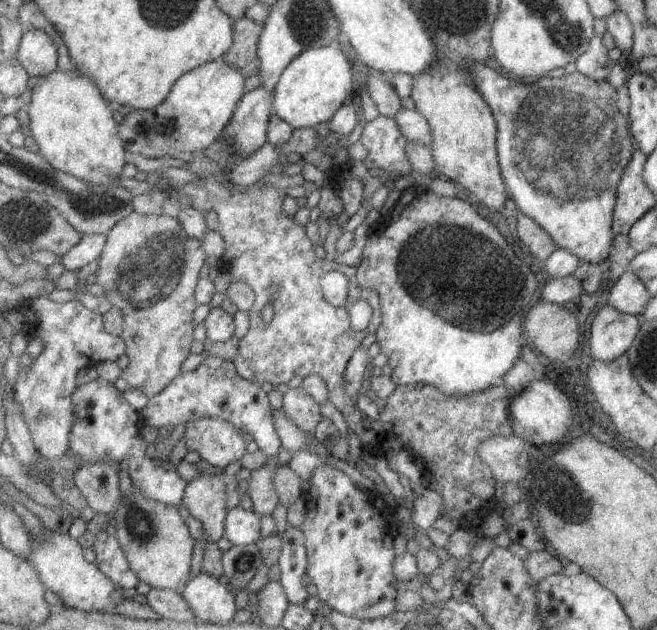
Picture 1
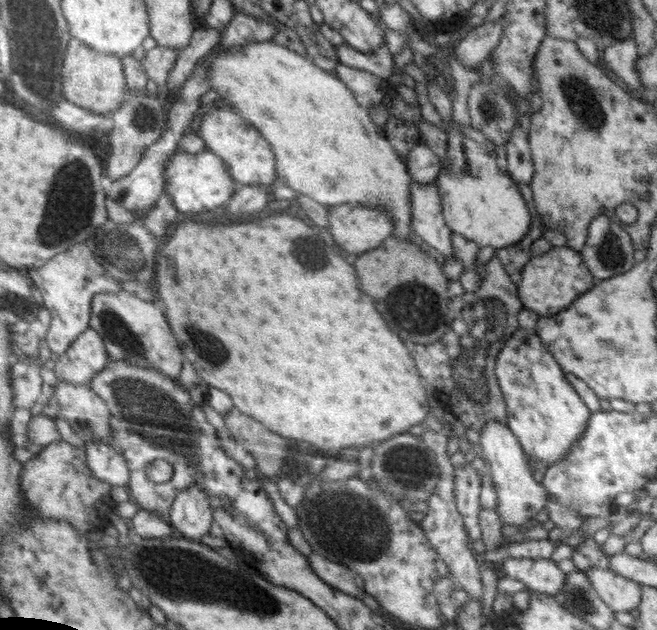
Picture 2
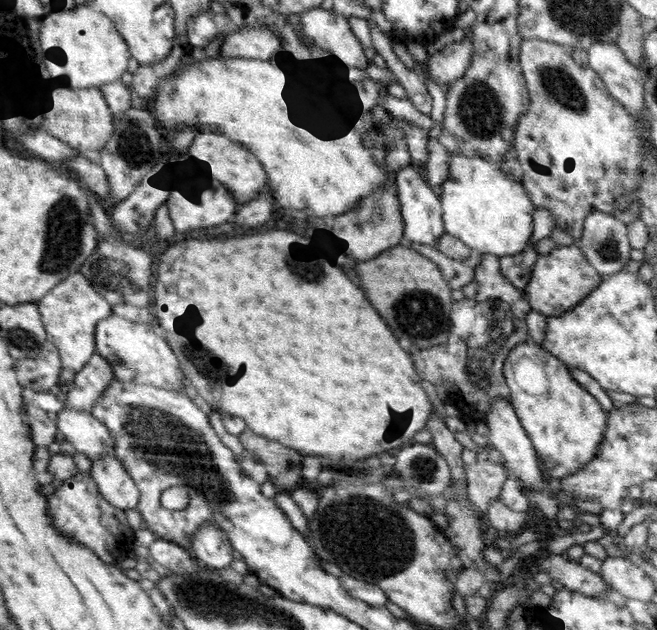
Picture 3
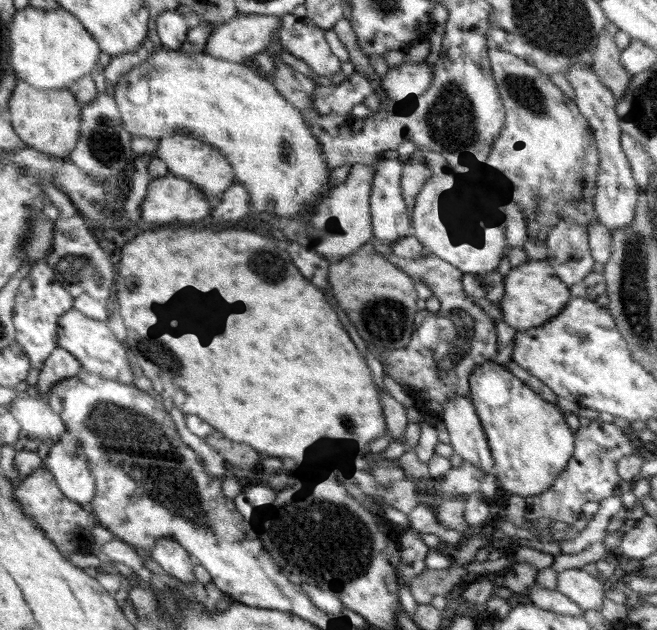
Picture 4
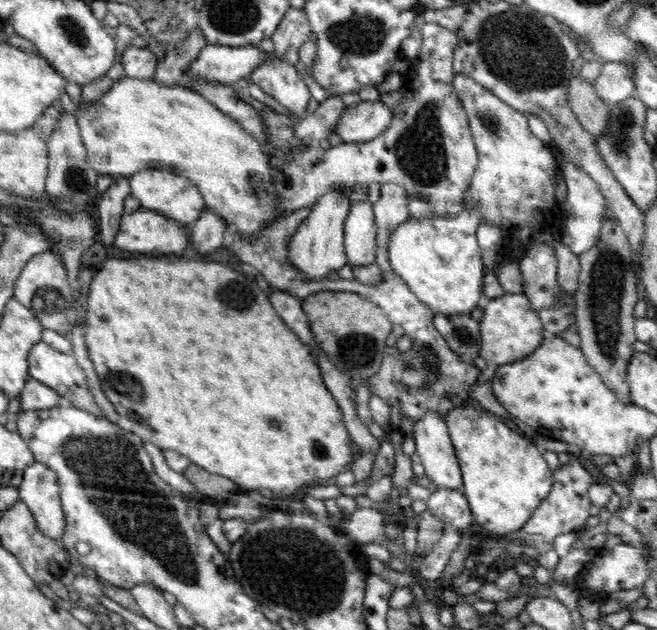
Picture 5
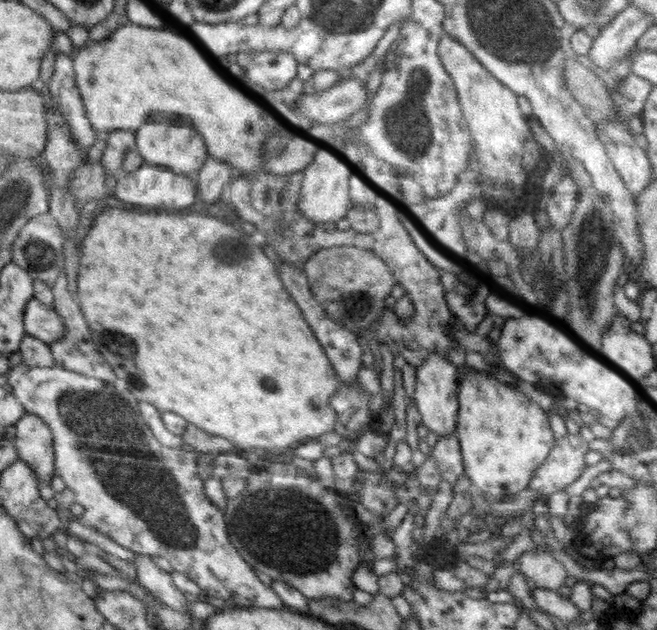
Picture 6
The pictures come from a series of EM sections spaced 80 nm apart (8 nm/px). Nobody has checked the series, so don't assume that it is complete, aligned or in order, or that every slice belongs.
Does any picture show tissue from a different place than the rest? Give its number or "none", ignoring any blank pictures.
1

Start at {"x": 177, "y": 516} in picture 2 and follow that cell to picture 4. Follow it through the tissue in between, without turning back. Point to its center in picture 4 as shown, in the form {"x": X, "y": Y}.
{"x": 169, "y": 554}

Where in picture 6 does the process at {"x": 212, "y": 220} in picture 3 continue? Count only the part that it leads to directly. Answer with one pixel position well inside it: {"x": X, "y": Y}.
{"x": 149, "y": 186}

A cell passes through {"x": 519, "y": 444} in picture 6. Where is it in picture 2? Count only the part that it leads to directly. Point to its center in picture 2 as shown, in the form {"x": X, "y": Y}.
{"x": 546, "y": 415}

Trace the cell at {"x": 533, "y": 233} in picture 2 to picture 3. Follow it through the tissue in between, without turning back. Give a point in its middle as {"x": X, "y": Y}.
{"x": 518, "y": 269}

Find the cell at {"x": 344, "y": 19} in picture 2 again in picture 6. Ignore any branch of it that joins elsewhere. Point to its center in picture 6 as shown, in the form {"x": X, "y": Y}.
{"x": 273, "y": 71}

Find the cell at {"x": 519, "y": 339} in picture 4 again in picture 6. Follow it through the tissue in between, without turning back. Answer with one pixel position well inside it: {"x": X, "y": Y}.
{"x": 557, "y": 345}

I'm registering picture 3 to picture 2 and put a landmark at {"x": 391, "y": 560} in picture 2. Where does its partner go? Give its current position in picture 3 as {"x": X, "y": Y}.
{"x": 414, "y": 570}

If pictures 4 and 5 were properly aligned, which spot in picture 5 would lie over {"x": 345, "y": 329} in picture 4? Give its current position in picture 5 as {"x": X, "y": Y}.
{"x": 316, "y": 362}

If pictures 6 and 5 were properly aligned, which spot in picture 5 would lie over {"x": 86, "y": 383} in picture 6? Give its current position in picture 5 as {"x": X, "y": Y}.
{"x": 91, "y": 422}

